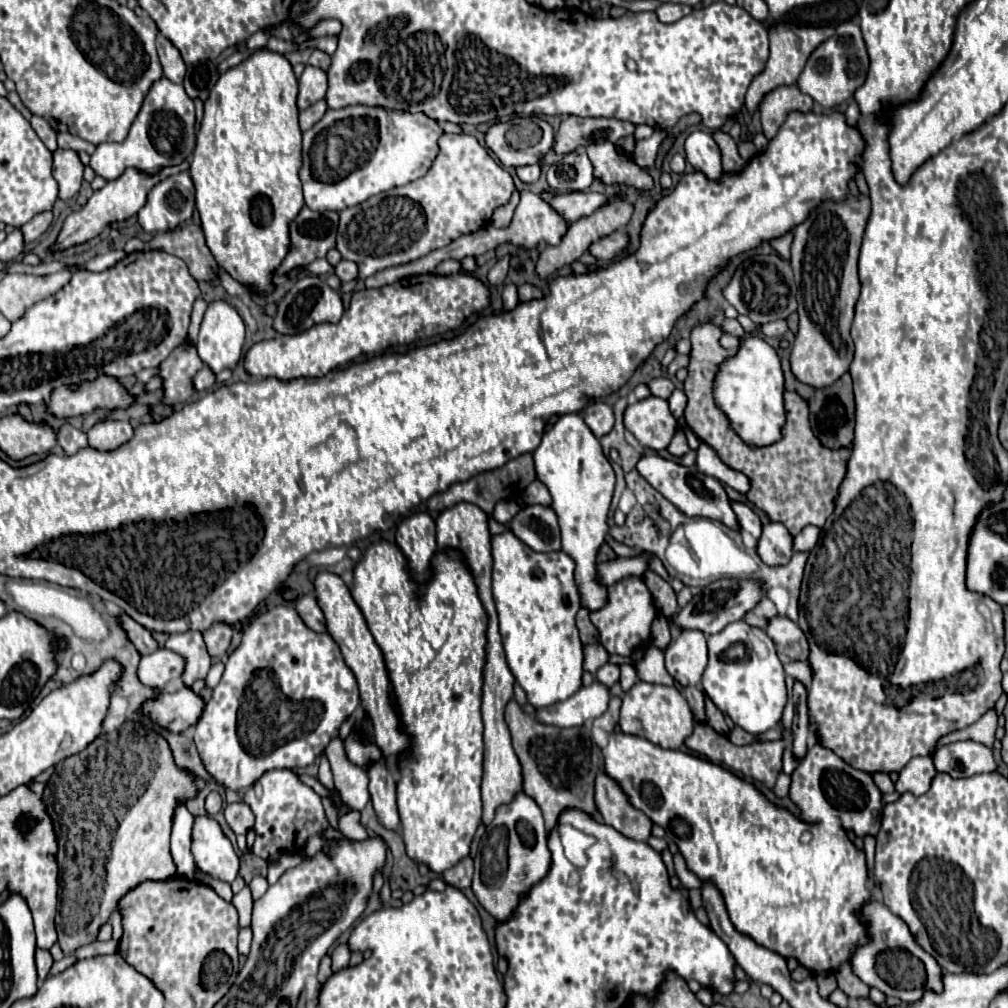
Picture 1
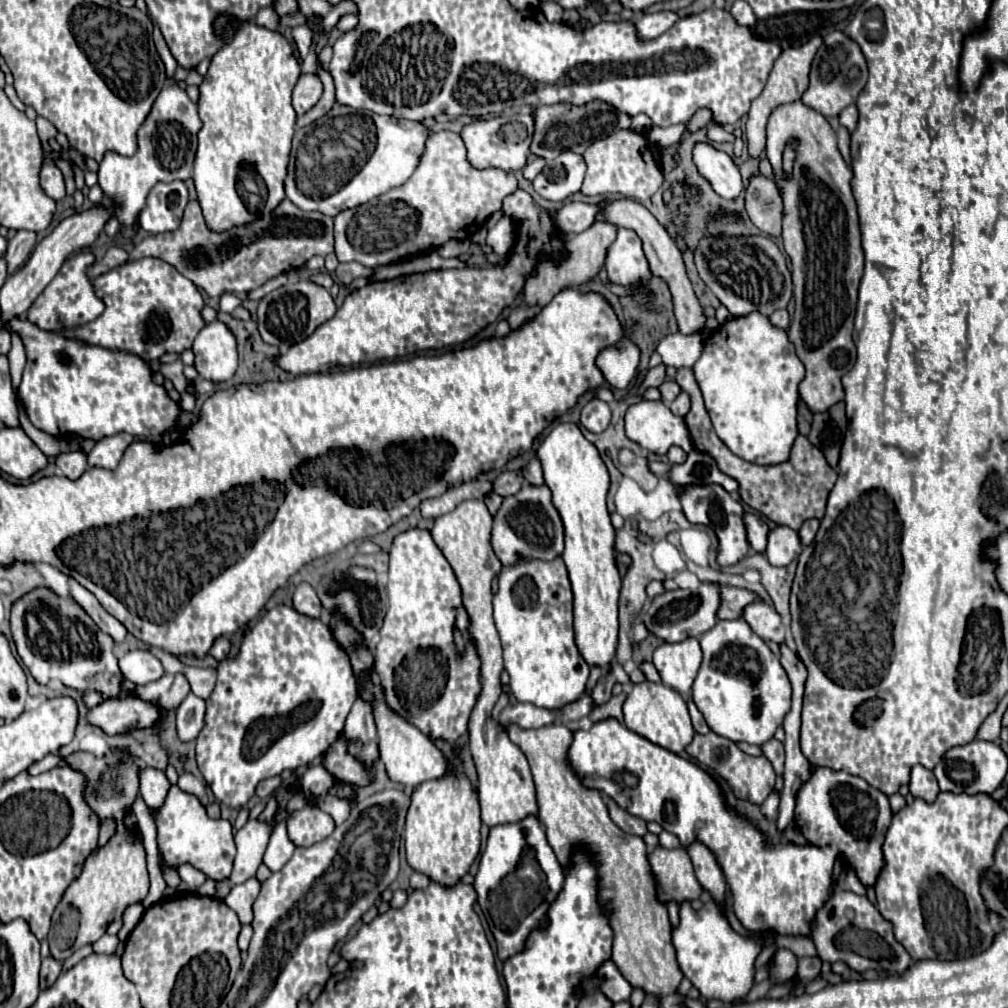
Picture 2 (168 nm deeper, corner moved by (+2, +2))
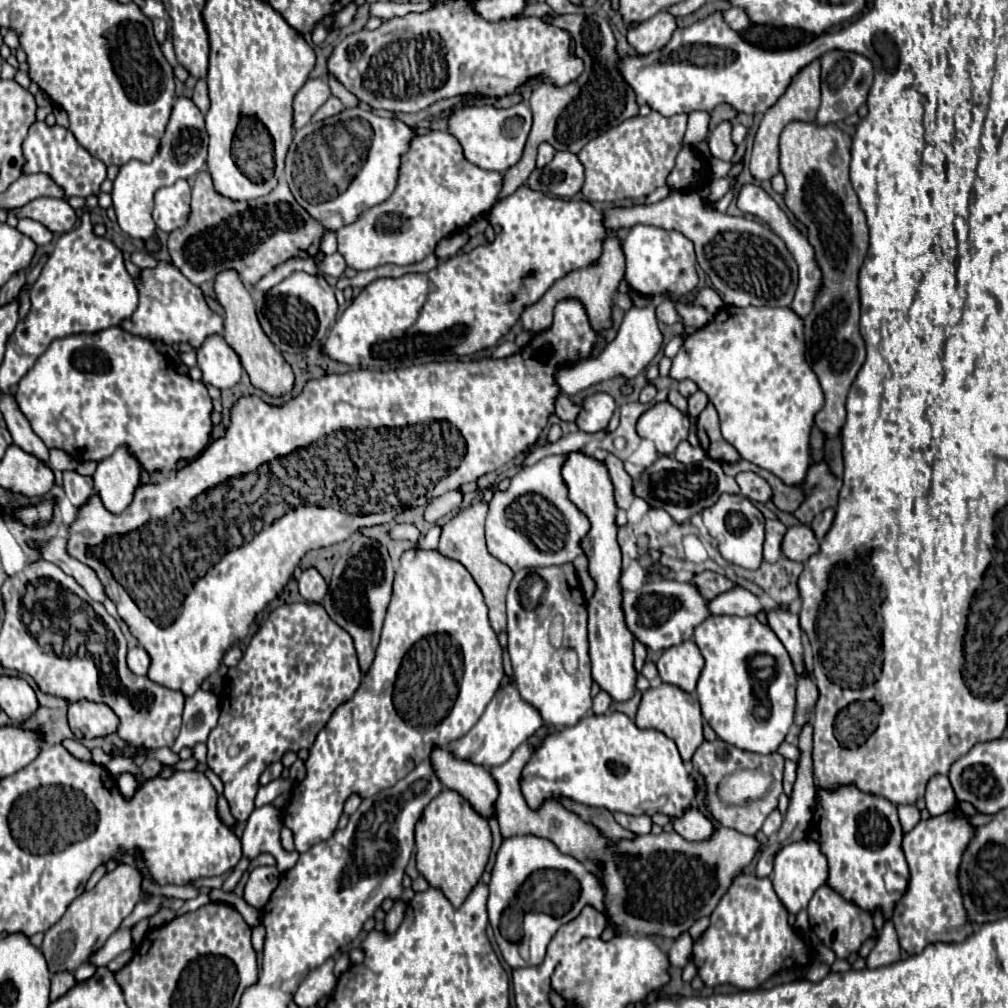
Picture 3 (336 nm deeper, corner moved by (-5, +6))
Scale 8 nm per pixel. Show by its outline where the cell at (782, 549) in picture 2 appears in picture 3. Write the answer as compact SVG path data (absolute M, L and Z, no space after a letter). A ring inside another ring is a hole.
M809 525L789 527L783 539L783 555L791 561L805 563L811 555L819 553L819 541Z

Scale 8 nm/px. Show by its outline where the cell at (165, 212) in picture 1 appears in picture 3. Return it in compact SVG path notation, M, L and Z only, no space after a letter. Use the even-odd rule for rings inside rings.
M179 179L169 187L161 187L155 193L153 219L161 231L175 231L187 223L189 217L191 187L187 179Z

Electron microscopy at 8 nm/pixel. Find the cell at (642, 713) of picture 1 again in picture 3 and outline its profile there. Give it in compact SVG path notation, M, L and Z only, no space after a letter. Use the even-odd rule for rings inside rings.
M659 685L657 689L649 689L643 693L641 697L641 705L635 717L635 725L639 729L657 729L661 733L665 733L669 739L675 741L681 759L685 763L691 761L693 753L697 751L697 747L703 743L703 717L701 717L701 707L695 695L685 693L683 689L675 687L675 685Z

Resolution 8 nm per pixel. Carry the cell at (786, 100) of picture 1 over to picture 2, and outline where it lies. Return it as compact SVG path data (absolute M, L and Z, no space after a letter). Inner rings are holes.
M792 101L778 105L766 125L766 157L774 167L774 181L782 189L784 199L784 249L790 257L792 279L794 279L794 315L788 327L788 339L796 347L796 355L804 363L806 375L800 383L800 397L810 407L810 411L826 411L844 397L842 375L848 373L856 361L856 347L852 341L852 325L856 311L858 285L864 271L864 253L860 247L860 229L858 229L858 211L852 195L852 171L846 167L844 159L836 147L836 133L828 125L828 121L804 105L802 101ZM796 137L800 141L798 159L794 165L794 179L786 179L780 171L782 165L782 149L788 139Z

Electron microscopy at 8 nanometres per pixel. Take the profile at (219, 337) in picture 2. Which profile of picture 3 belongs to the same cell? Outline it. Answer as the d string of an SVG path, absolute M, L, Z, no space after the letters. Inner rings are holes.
M221 335L209 337L203 347L197 349L197 367L203 371L203 381L221 391L235 387L243 373L241 361Z

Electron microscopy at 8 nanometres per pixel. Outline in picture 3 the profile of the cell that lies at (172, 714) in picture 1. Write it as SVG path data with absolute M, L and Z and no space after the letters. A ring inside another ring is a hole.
M85 699L69 705L67 721L79 739L107 737L117 731L117 715L103 703L89 703Z

